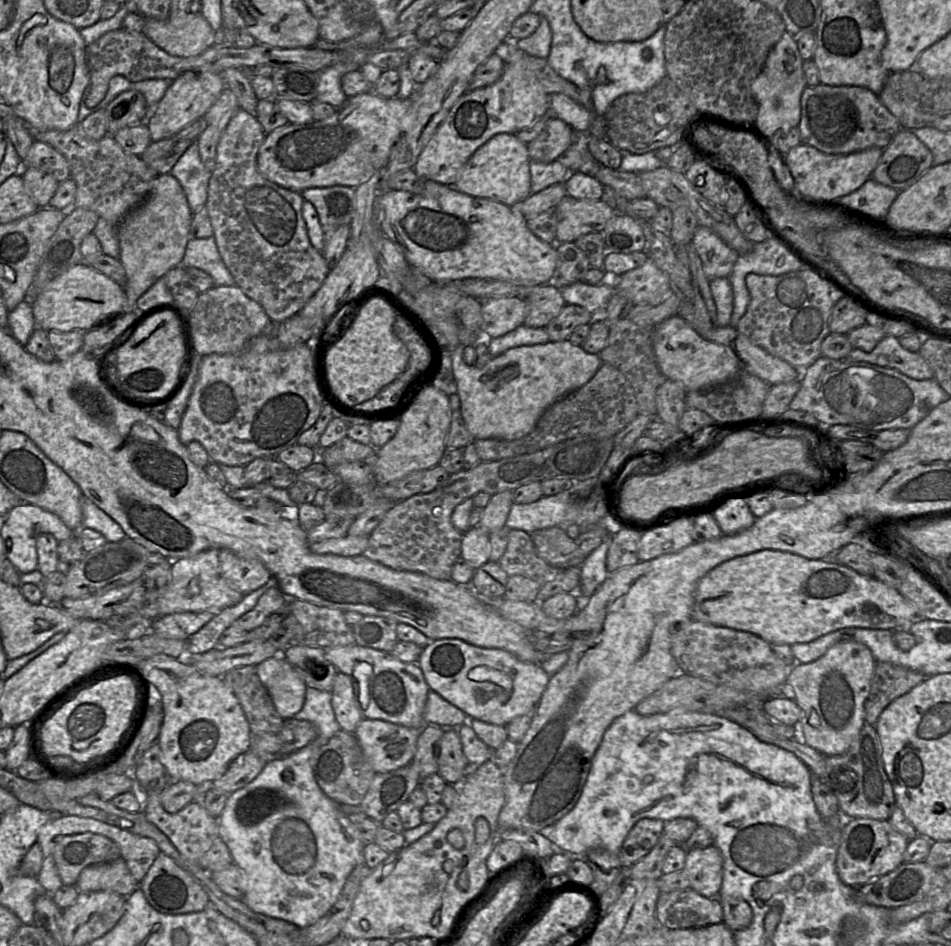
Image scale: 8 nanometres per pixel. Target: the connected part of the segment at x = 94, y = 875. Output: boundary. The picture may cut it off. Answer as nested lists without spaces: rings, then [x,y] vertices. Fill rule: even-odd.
[[[120,857],[114,861],[86,867],[76,886],[80,893],[110,891],[127,897],[139,888],[140,883],[135,880],[126,862]]]

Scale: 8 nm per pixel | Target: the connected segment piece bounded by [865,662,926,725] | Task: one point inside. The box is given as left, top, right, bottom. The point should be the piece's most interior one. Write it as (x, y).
(889, 681)

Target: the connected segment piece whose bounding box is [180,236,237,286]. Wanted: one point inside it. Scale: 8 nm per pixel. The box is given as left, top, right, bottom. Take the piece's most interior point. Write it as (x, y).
(203, 253)

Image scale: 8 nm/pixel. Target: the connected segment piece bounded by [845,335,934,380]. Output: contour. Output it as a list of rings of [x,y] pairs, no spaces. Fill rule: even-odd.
[[[885,335],[871,352],[854,348],[845,359],[889,367],[915,380],[934,377],[933,370],[920,353],[903,348],[892,335]]]

